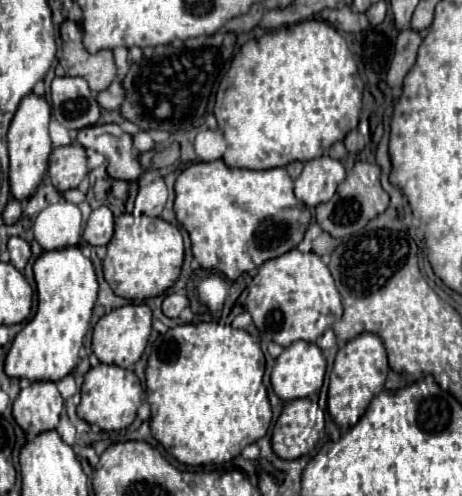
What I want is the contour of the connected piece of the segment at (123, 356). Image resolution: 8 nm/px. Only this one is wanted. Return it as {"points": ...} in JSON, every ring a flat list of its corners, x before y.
{"points":[[124,305,118,309,112,309,108,315,104,315,94,331,92,331,92,351,102,363,108,365,118,365,124,369,132,369,134,363,142,357,144,347,148,343,150,331,152,331,152,321,150,321,150,307,148,305]]}

